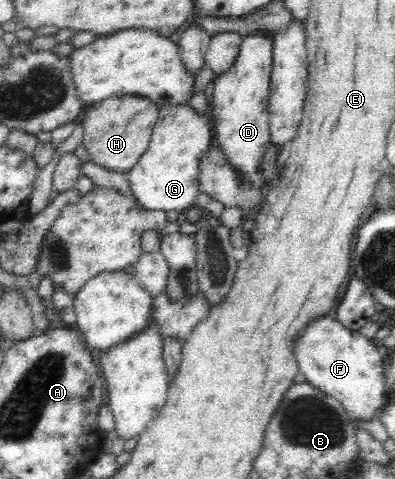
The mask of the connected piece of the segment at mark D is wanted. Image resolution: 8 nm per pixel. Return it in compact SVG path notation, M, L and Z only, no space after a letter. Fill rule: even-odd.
M253 32L249 36L243 36L231 68L217 75L209 89L213 97L215 143L223 147L223 154L229 164L233 165L237 174L242 174L244 178L247 178L249 172L257 174L264 148L270 142L268 104L273 41L273 34Z

